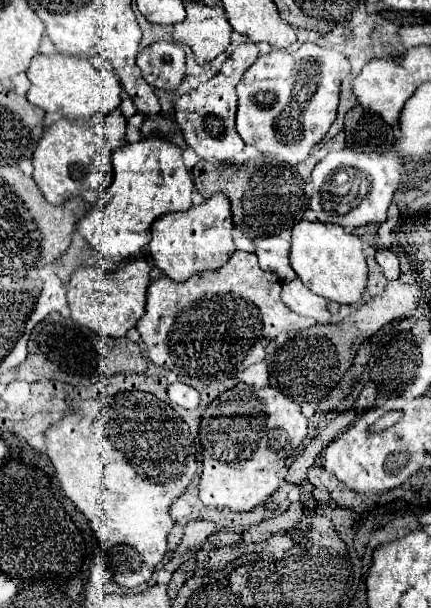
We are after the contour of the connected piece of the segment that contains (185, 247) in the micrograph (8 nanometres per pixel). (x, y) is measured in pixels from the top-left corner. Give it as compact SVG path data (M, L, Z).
M214 193L202 205L194 205L188 211L160 215L160 219L152 223L152 241L148 245L150 257L154 265L174 281L184 281L198 271L220 269L236 251L232 229L230 201L224 193Z

